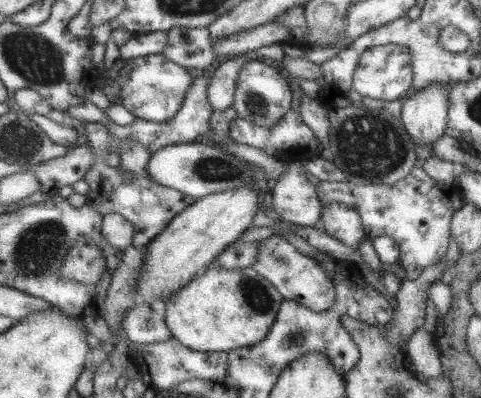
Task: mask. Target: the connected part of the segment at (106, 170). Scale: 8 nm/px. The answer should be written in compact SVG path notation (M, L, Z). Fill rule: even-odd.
M85 122L87 144L93 149L93 166L83 177L90 185L86 196L86 205L100 211L102 216L108 212L118 212L134 226L133 245L139 249L146 248L150 241L160 235L169 225L176 214L180 214L188 205L195 202L176 189L160 185L148 173L148 162L153 153L136 141L118 141L107 132L107 126L96 122ZM113 151L119 155L120 169L114 169L107 164L107 155Z

